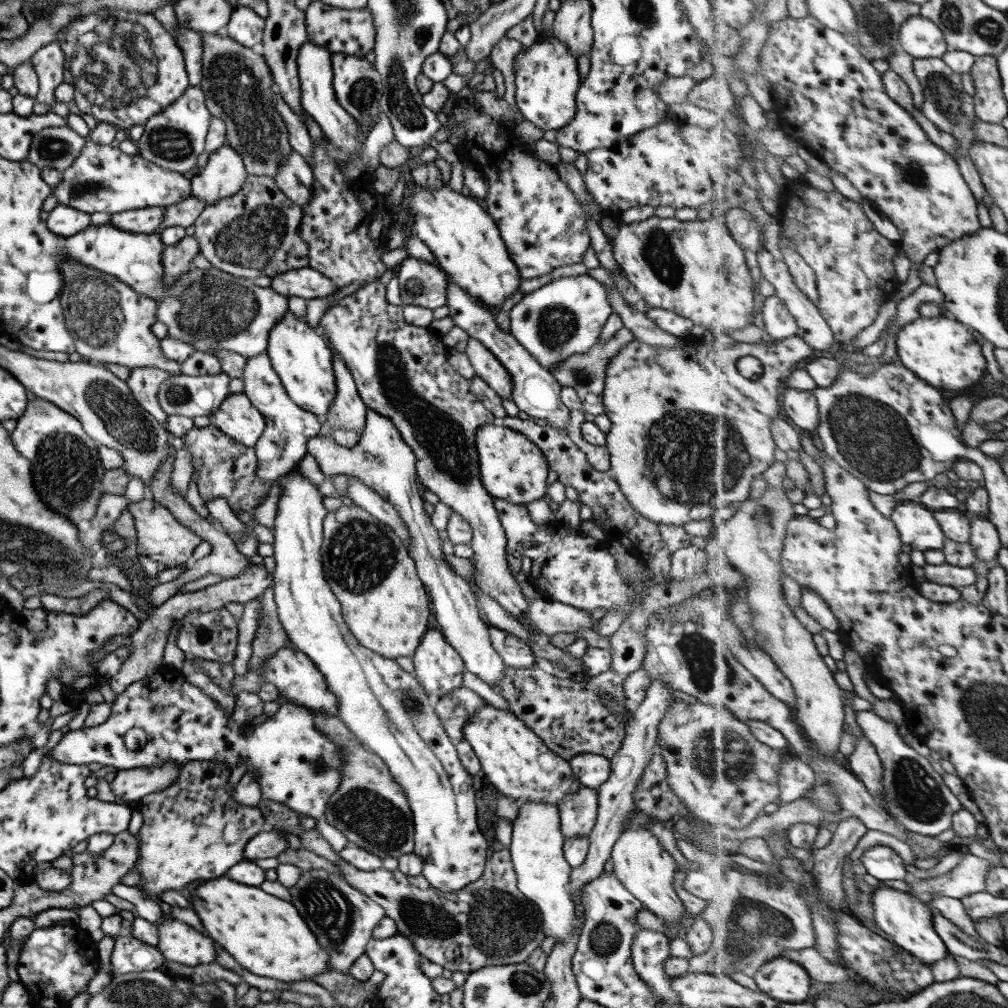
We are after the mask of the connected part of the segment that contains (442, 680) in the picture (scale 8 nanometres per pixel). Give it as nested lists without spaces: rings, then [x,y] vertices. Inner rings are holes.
[[[428,629],[411,658],[420,687],[433,699],[462,687],[465,666],[456,649],[438,629]]]

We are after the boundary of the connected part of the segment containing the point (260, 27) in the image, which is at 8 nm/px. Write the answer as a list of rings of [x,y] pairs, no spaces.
[[[238,6],[223,32],[244,47],[252,48],[254,44],[262,43],[264,36],[265,18],[258,16],[252,8]]]

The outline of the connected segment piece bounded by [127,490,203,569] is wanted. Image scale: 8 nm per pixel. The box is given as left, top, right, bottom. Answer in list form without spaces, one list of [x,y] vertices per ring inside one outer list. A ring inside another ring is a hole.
[[[150,490],[145,491],[145,497],[136,503],[128,503],[128,508],[134,517],[137,534],[137,548],[139,555],[146,555],[156,560],[161,568],[175,567],[180,563],[186,563],[192,559],[196,546],[203,540],[198,533],[192,532],[179,520],[174,518],[172,511],[169,511],[162,504],[158,504]]]

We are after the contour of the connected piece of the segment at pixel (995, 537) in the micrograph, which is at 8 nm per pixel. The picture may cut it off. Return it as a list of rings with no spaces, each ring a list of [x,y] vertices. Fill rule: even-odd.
[[[991,515],[972,517],[973,533],[972,544],[976,554],[982,561],[999,560],[1000,551],[1004,548],[1001,532],[996,523],[992,521]]]

